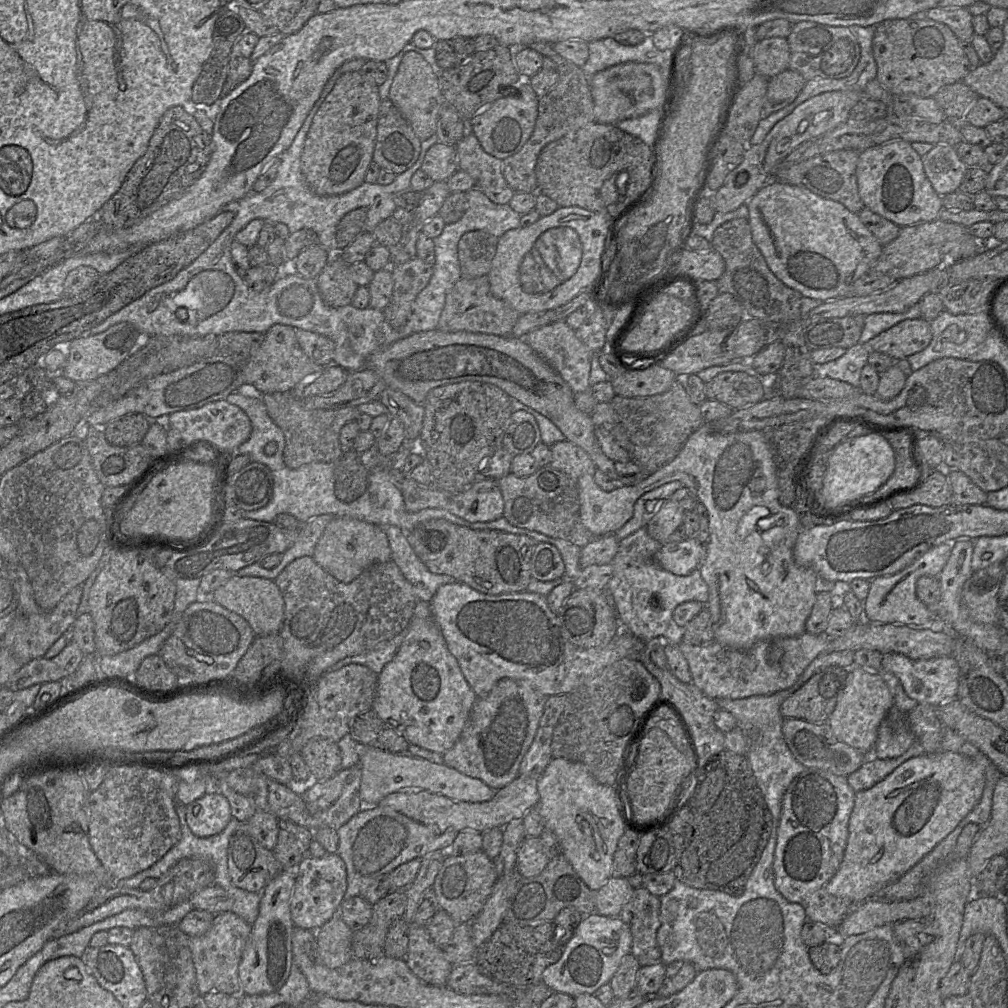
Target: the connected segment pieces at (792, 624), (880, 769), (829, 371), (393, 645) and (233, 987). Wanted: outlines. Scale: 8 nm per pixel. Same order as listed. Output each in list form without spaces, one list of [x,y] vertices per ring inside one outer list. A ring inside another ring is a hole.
[[[703,423],[696,431],[689,435],[681,450],[672,461],[647,476],[638,484],[622,486],[615,488],[610,492],[606,492],[595,483],[593,474],[583,474],[577,479],[581,521],[595,537],[615,534],[616,531],[618,531],[625,525],[626,522],[630,520],[633,515],[634,504],[641,495],[672,481],[679,481],[682,483],[683,487],[689,488],[697,496],[698,501],[705,505],[709,514],[710,536],[708,543],[705,545],[706,553],[699,569],[702,578],[709,588],[708,601],[706,602],[705,607],[711,614],[714,640],[731,649],[747,650],[761,640],[774,637],[796,637],[806,632],[805,624],[816,600],[815,584],[818,576],[813,570],[801,567],[795,562],[793,548],[797,537],[803,528],[799,520],[800,515],[798,515],[791,507],[782,506],[778,501],[779,487],[777,464],[768,434],[759,430],[738,431],[734,433],[722,434],[714,431],[707,423]]]
[[[915,740],[899,757],[878,759],[873,756],[868,756],[857,770],[846,776],[848,784],[855,792],[867,790],[886,778],[908,759],[924,754],[926,753],[923,746],[918,740]]]
[[[858,342],[838,359],[821,364],[813,363],[814,373],[816,376],[830,377],[859,388],[861,370],[868,363],[868,356],[864,343]]]
[[[405,628],[392,639],[379,643],[376,647],[363,654],[346,657],[338,661],[330,669],[336,671],[346,665],[357,663],[379,674],[384,666],[394,658],[407,633],[408,628]]]
[[[228,911],[214,914],[212,926],[205,934],[190,937],[189,946],[201,995],[217,991],[227,996],[233,993],[245,996],[241,990],[238,967],[251,930],[252,925],[234,912]]]

